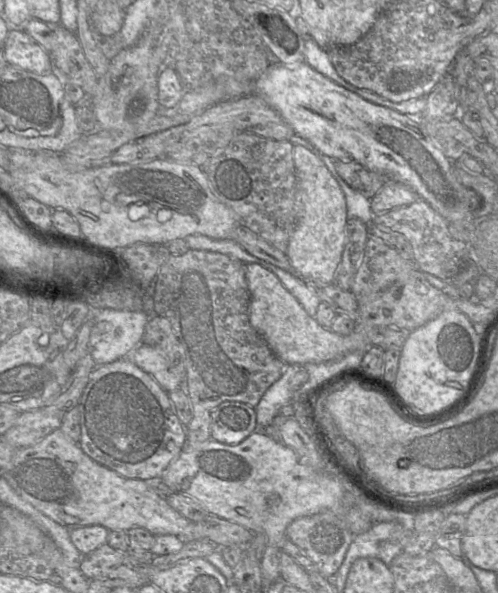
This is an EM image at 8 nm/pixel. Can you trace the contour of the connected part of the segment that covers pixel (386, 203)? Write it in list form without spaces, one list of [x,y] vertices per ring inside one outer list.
[[[387,180],[370,199],[370,209],[374,215],[378,215],[410,205],[419,199],[418,194],[410,187],[393,180]]]

